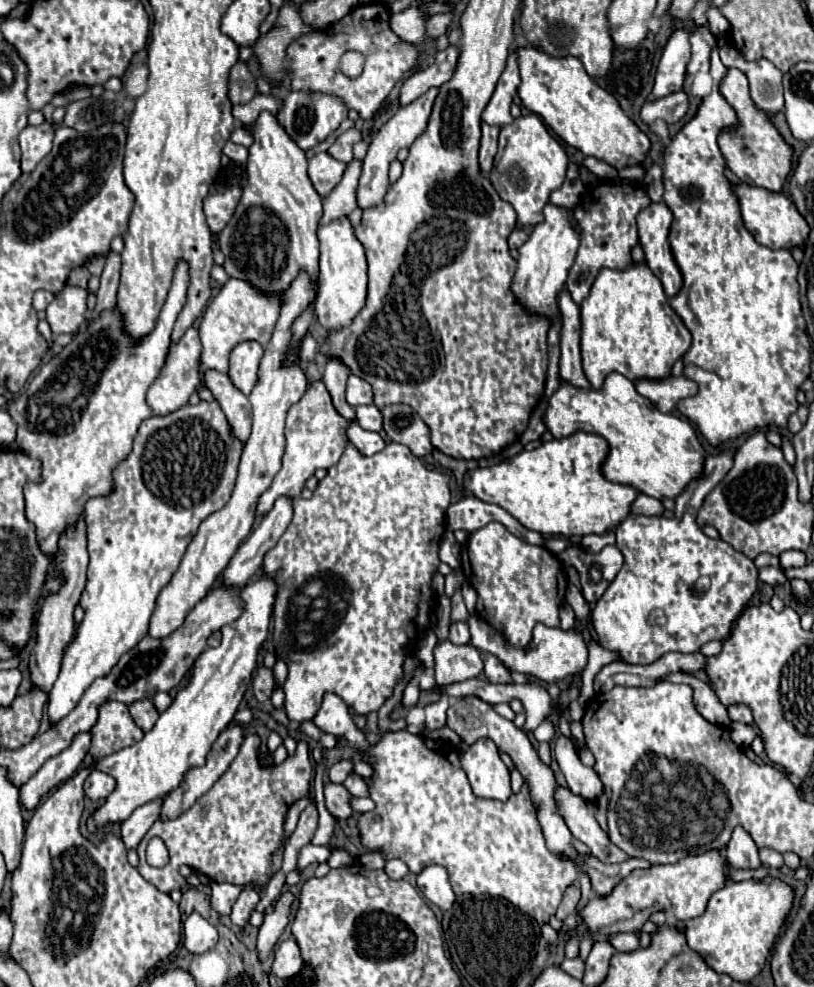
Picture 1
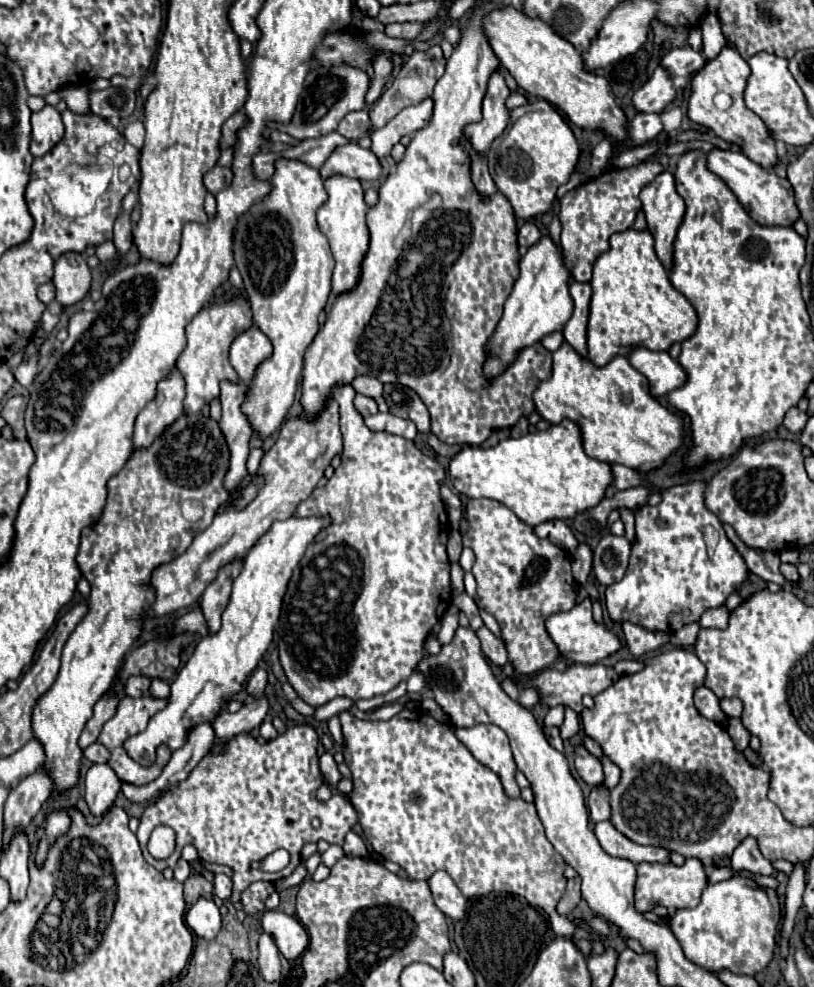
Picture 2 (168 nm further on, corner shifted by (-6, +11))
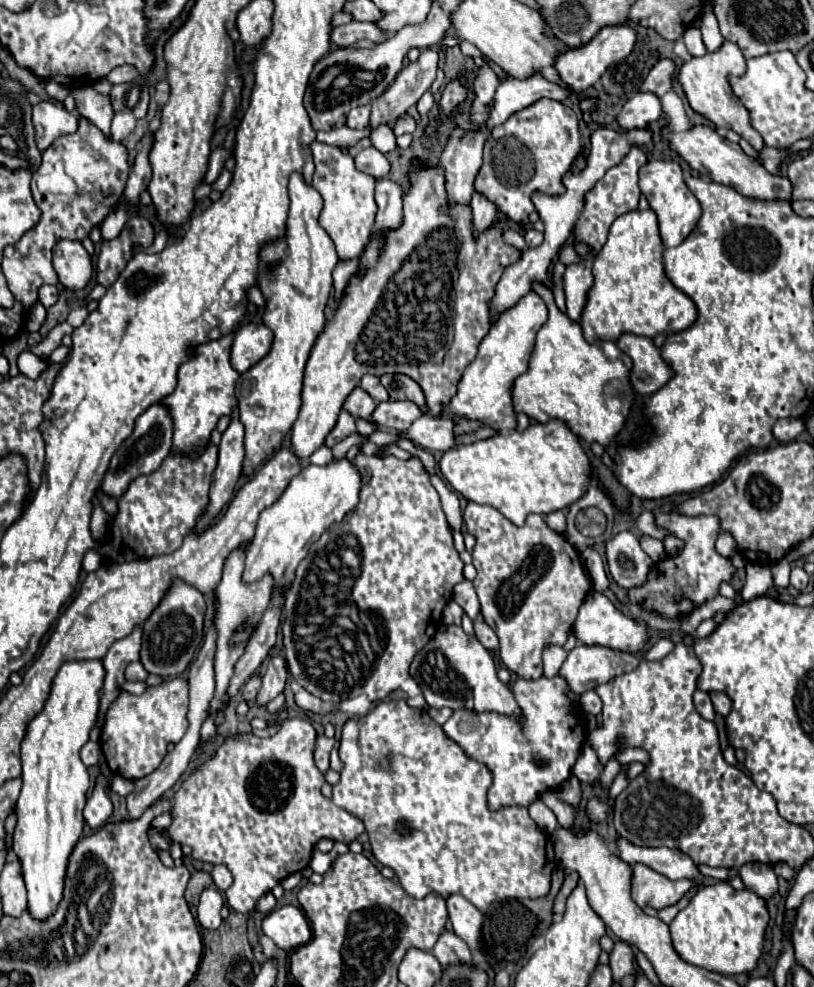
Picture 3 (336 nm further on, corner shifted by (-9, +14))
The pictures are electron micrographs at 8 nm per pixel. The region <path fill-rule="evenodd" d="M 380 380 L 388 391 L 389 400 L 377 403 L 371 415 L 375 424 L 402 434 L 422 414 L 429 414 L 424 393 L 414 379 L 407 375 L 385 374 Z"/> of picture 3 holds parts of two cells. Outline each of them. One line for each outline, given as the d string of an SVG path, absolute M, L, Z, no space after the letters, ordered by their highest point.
M385 374L380 377L380 380L388 391L389 400L413 401L416 406L421 408L422 414L429 414L424 393L414 379L407 375Z
M401 400L377 403L376 410L372 412L371 420L381 427L391 429L398 434L408 430L416 419L422 417L422 411L413 401Z

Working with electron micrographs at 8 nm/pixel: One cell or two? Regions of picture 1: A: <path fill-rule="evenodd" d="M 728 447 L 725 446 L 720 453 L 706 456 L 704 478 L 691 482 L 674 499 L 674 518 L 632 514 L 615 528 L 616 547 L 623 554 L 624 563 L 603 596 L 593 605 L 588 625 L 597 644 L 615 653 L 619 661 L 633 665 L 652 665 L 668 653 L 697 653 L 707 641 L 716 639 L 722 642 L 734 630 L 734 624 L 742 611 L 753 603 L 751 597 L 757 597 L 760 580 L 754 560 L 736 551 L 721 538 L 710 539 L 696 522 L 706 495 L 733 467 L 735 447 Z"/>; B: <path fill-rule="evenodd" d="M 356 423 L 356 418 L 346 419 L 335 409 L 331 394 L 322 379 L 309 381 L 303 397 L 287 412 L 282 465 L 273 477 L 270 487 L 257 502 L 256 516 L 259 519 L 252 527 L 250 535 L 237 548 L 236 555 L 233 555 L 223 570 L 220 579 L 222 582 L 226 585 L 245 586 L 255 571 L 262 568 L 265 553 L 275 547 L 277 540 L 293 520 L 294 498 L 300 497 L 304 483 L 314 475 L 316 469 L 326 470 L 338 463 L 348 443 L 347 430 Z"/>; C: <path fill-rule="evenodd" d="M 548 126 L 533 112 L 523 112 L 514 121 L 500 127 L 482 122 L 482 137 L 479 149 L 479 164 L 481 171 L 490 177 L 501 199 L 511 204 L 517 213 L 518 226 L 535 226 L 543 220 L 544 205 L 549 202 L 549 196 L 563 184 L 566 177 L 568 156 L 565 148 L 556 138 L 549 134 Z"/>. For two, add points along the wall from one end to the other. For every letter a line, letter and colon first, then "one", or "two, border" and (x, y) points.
A: one
B: two, border (294, 497), (285, 494), (280, 495), (273, 502), (271, 508), (264, 515), (258, 517)
C: two, border (501, 127), (497, 138), (497, 152), (493, 158), (488, 176)

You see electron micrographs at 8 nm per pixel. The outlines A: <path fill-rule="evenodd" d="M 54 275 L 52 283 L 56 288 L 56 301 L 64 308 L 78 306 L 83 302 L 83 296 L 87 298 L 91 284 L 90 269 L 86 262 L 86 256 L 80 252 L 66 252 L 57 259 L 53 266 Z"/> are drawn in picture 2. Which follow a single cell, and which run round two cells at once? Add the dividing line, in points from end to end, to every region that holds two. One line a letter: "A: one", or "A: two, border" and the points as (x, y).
A: one

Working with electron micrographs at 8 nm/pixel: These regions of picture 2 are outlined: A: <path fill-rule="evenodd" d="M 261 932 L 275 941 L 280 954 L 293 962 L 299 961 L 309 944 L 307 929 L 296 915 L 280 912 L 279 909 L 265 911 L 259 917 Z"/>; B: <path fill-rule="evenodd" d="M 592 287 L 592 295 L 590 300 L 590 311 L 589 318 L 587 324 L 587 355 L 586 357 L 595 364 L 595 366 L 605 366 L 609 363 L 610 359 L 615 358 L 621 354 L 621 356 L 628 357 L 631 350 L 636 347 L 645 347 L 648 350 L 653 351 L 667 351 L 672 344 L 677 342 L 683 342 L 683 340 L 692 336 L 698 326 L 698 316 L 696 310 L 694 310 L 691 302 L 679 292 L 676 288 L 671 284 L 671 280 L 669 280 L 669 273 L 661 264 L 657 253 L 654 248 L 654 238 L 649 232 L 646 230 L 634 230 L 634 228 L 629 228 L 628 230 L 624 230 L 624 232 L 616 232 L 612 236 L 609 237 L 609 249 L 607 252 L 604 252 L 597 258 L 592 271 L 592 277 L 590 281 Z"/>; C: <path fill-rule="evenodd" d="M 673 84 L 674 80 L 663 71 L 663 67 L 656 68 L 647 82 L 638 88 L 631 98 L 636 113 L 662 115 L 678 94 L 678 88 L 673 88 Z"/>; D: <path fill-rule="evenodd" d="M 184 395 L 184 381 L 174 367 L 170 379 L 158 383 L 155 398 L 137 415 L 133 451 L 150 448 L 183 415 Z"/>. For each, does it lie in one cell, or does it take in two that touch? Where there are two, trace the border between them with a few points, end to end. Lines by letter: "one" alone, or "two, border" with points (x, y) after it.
A: one
B: one
C: one
D: one

